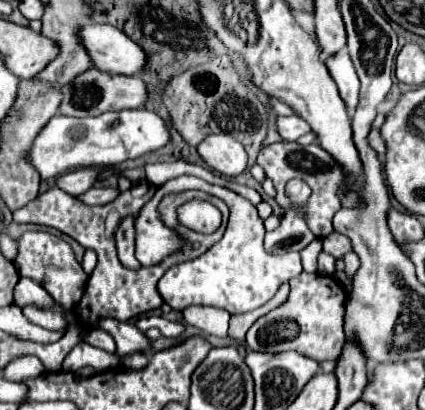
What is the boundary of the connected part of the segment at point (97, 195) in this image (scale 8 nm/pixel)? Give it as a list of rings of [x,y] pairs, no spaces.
[[[92,187],[89,192],[85,192],[79,196],[81,202],[85,204],[103,204],[103,202],[111,202],[119,196],[119,190],[112,187]]]

